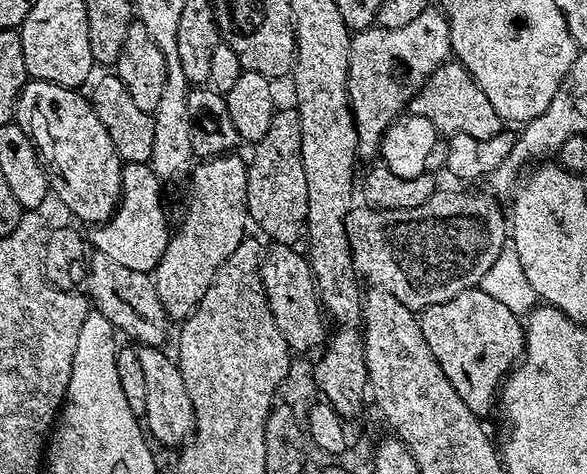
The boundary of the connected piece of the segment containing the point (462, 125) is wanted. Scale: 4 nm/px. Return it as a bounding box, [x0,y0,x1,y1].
[410,59,502,139]

